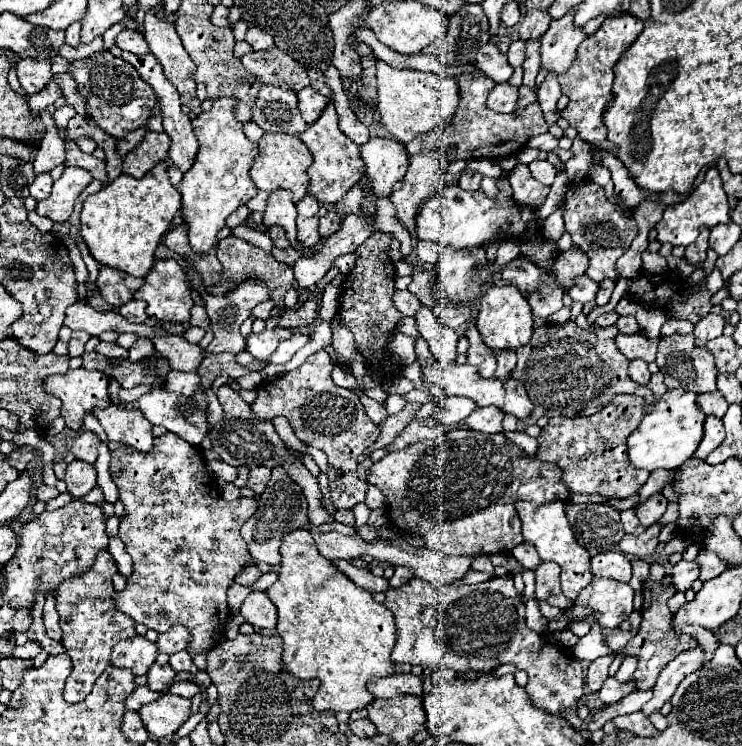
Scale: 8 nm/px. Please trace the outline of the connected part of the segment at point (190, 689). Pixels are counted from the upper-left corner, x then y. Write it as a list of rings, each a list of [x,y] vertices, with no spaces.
[[[174,682],[168,690],[170,694],[176,694],[176,696],[184,696],[184,698],[192,698],[194,694],[200,692],[200,688],[194,684],[194,682]]]

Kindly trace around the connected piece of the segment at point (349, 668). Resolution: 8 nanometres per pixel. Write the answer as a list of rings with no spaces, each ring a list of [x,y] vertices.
[[[298,528],[294,532],[288,532],[282,538],[280,556],[282,556],[280,576],[266,590],[266,594],[278,608],[276,630],[284,640],[284,664],[288,672],[292,672],[302,680],[310,680],[310,678],[320,680],[318,694],[312,702],[312,706],[318,712],[326,712],[326,710],[354,712],[366,708],[374,700],[374,696],[366,690],[368,680],[394,674],[394,662],[390,660],[390,652],[396,642],[394,614],[384,604],[378,604],[368,590],[356,586],[330,560],[326,560],[318,552],[310,530]]]

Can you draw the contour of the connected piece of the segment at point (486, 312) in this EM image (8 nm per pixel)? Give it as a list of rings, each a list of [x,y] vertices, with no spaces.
[[[490,286],[480,300],[476,326],[482,334],[482,340],[492,350],[516,350],[520,346],[526,346],[532,340],[532,332],[534,332],[532,310],[516,286],[504,286],[504,288]]]

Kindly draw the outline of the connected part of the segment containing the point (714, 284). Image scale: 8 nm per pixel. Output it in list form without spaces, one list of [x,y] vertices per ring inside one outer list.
[[[716,268],[716,270],[712,270],[712,274],[706,278],[706,288],[710,288],[710,292],[716,294],[722,286],[724,286],[724,278],[722,278],[720,270]]]

